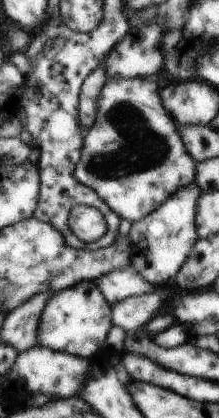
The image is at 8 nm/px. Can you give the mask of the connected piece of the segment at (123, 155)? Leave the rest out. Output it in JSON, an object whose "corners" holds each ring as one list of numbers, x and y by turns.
{"corners":[[134,78,108,81,97,120,88,131,76,177,99,193,122,219,135,224,153,214,180,188,197,181,198,165,163,104,158,82]]}

